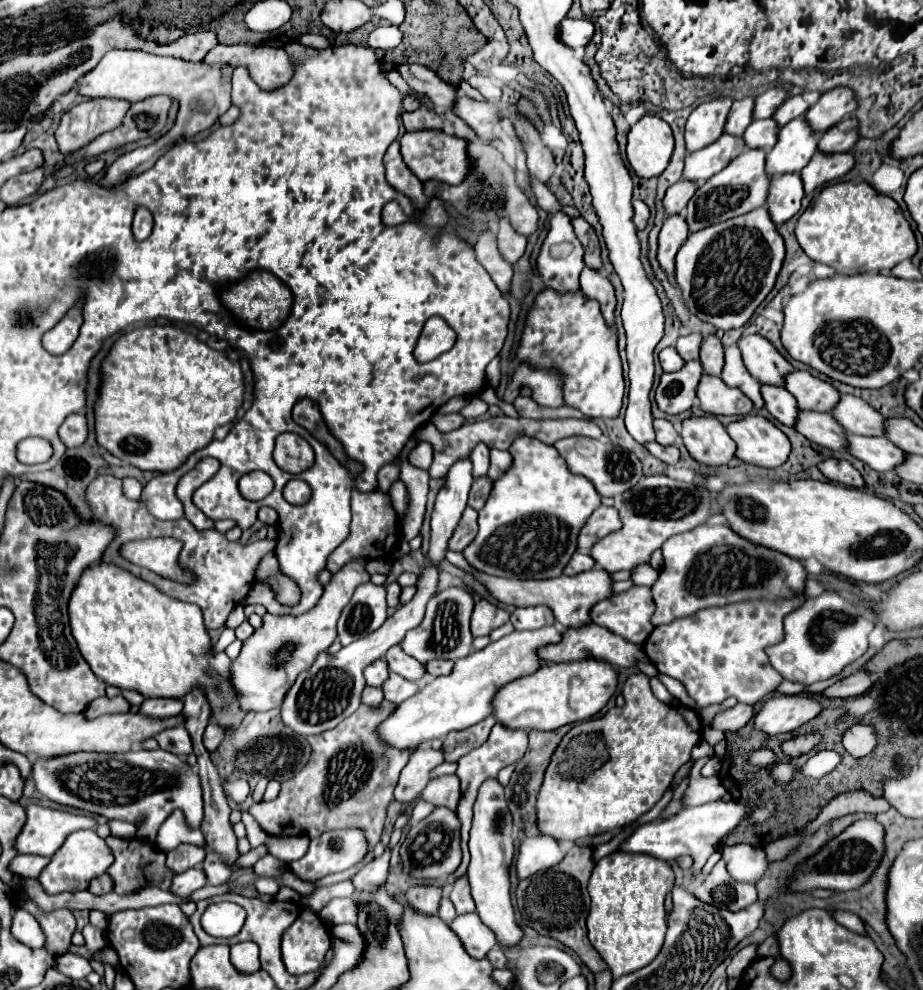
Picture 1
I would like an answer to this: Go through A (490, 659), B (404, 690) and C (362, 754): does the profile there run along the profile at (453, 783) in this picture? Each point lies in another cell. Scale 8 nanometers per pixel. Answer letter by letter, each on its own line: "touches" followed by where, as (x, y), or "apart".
A: apart
B: apart
C: apart

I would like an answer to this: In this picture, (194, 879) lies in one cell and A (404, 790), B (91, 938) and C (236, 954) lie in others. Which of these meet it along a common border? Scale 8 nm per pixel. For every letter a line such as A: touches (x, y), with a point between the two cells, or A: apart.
A: apart
B: apart
C: apart

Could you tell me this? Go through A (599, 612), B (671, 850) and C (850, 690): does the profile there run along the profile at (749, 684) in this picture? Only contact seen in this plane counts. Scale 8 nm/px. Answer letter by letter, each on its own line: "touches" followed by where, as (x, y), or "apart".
A: touches (648, 636)
B: apart
C: apart

